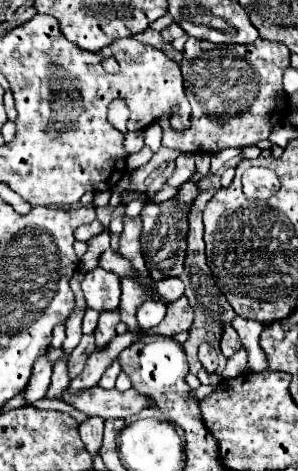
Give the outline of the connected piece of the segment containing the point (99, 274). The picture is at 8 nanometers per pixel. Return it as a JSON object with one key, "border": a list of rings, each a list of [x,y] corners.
{"border":[[[101,267],[85,273],[83,293],[87,307],[95,311],[113,311],[119,307],[121,299],[121,279]]]}

